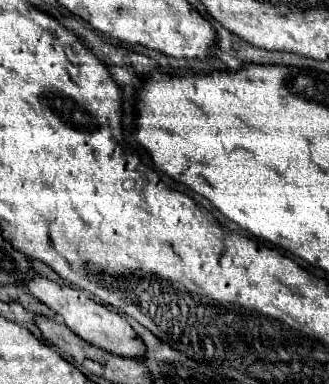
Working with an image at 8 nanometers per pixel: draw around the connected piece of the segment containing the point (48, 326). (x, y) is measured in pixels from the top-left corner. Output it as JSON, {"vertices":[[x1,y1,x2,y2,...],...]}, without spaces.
{"vertices":[[37,316,37,326,41,328,43,336,63,354,69,354,75,362,83,362,85,360,85,352,81,350,81,340,71,328,67,328,61,320,51,320,45,316]]}

